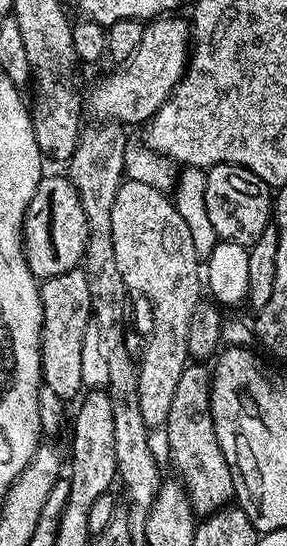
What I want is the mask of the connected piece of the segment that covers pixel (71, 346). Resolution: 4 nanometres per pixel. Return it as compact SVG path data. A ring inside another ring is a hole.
M75 268L41 283L42 292L42 374L44 386L58 398L77 399L83 393L80 355L84 332L92 324L89 280L85 269Z

